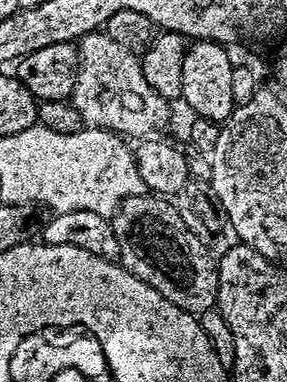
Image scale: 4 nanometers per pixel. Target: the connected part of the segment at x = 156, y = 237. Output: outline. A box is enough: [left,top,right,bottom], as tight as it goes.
[111,195,217,317]

